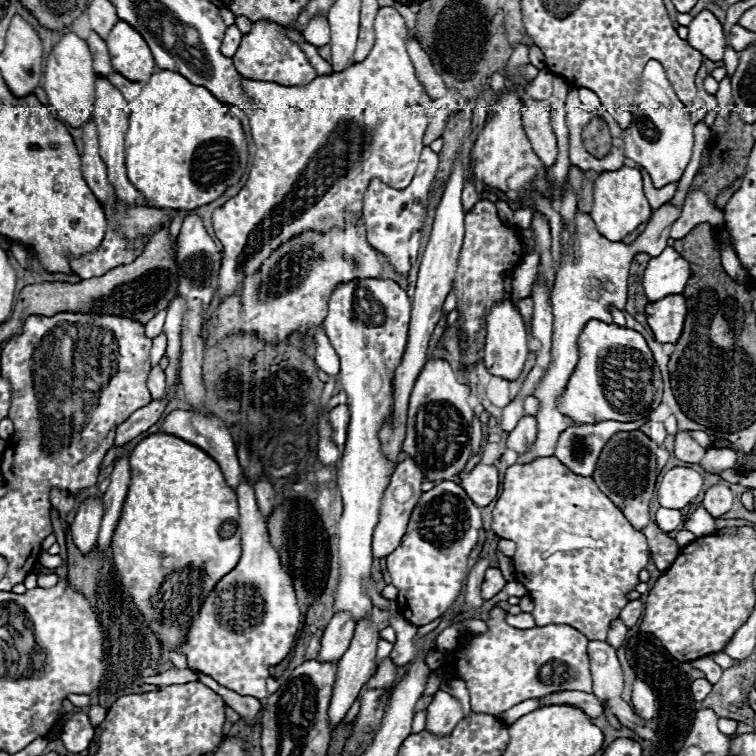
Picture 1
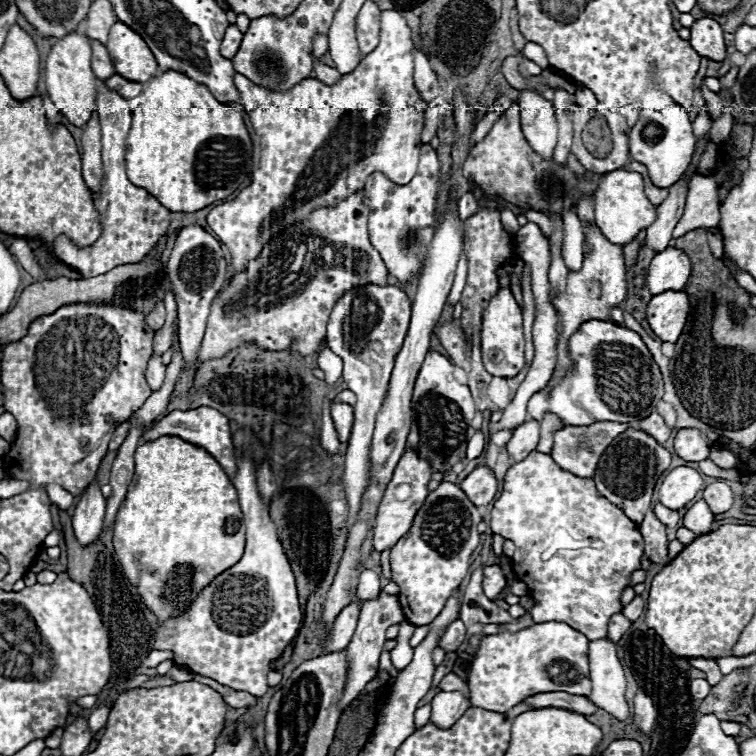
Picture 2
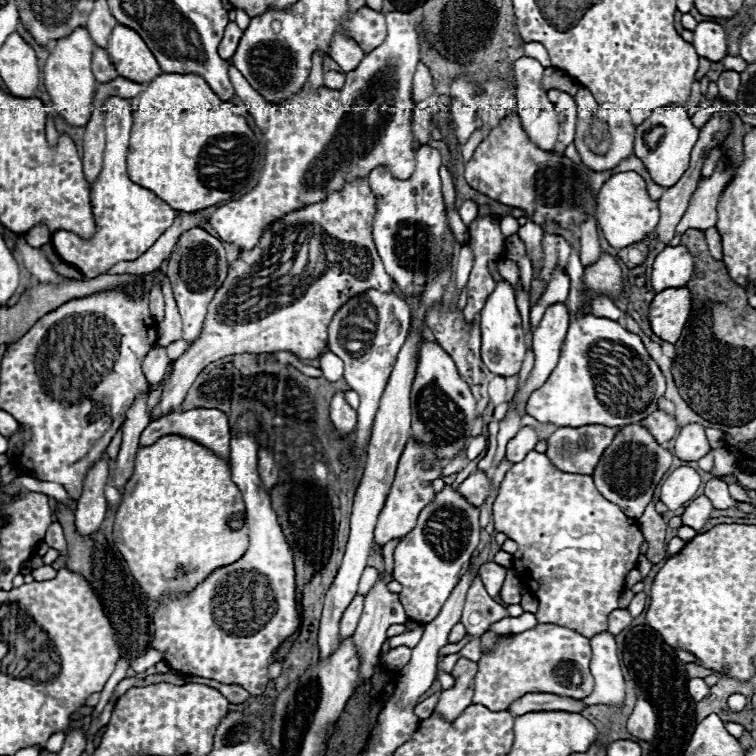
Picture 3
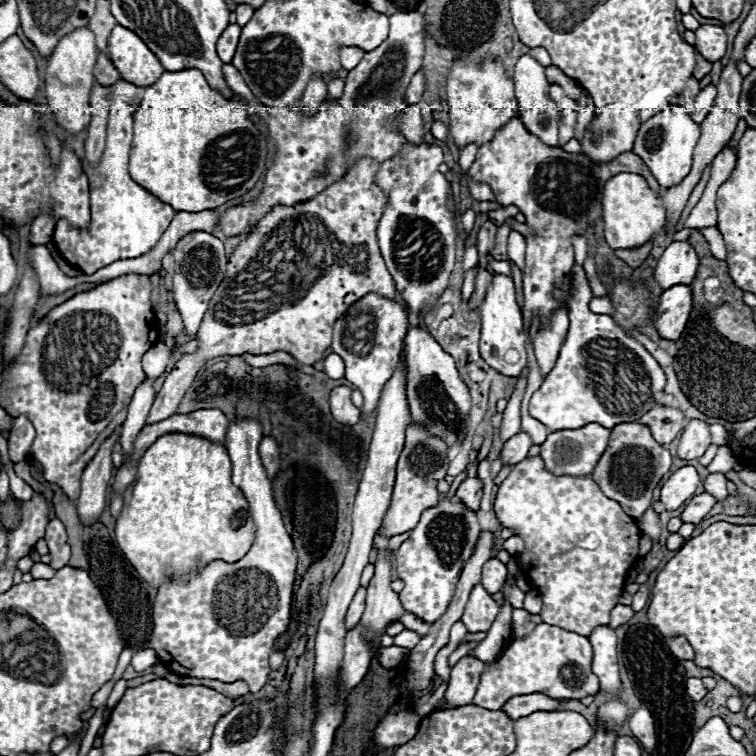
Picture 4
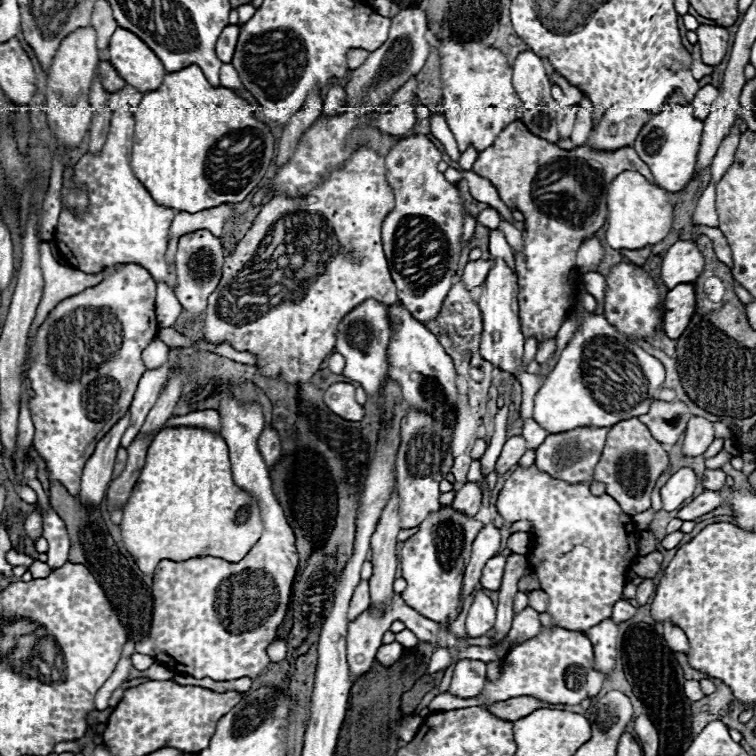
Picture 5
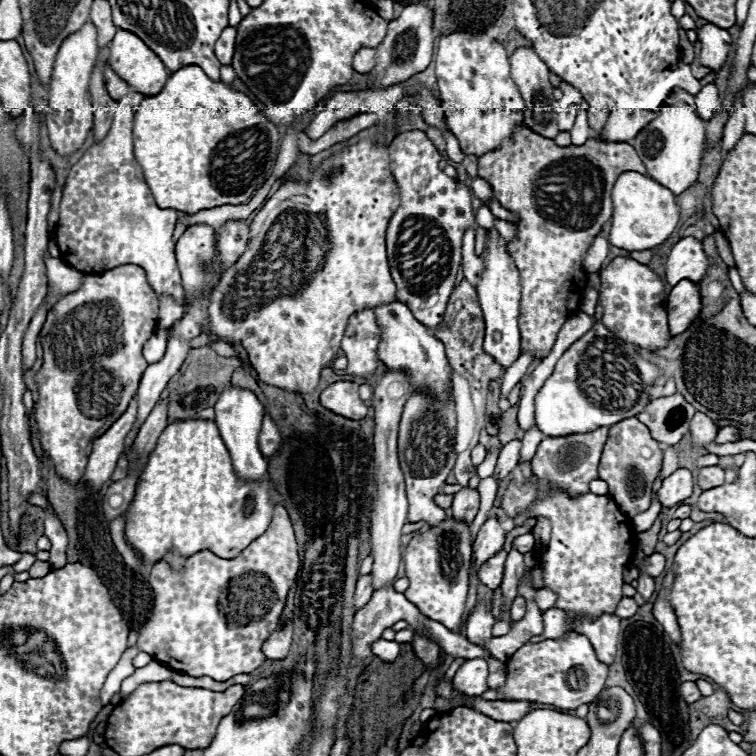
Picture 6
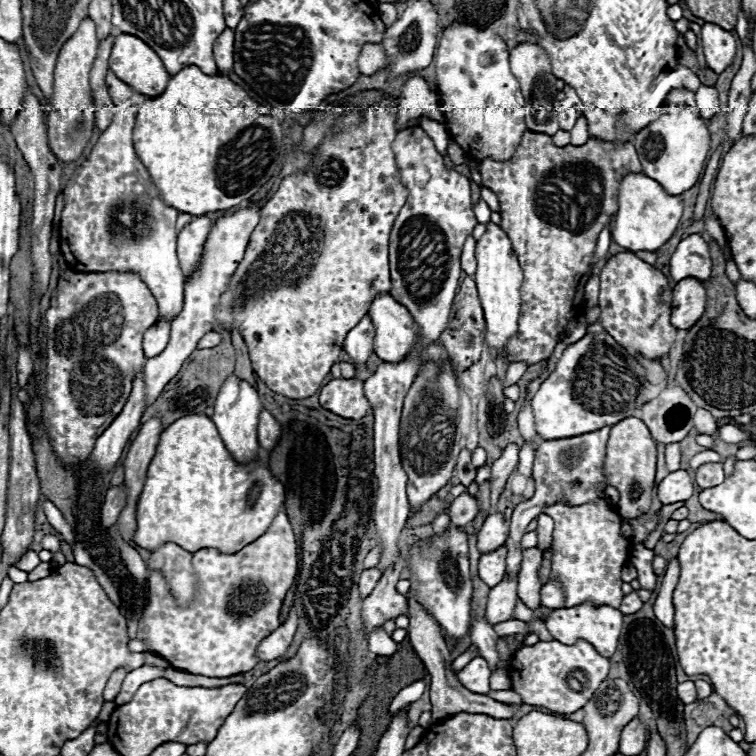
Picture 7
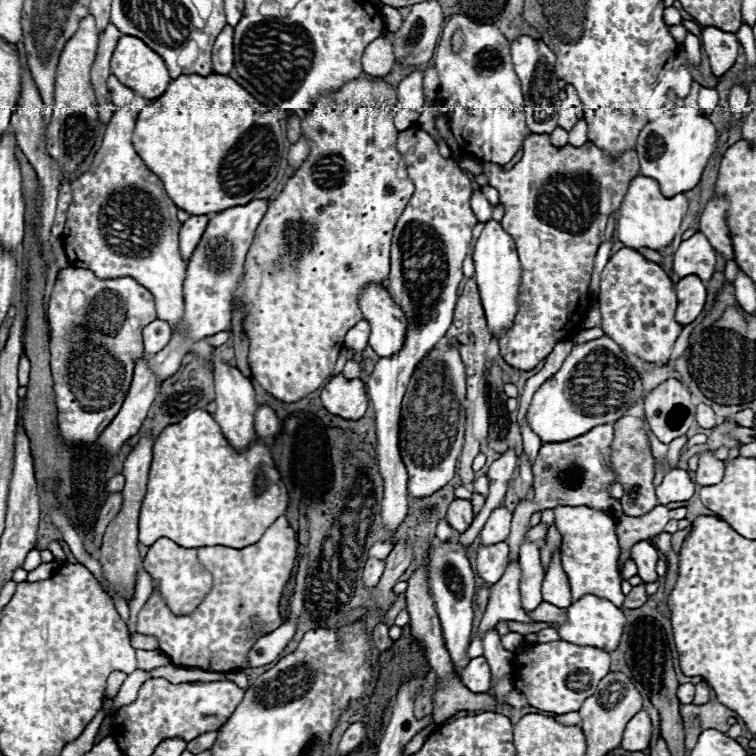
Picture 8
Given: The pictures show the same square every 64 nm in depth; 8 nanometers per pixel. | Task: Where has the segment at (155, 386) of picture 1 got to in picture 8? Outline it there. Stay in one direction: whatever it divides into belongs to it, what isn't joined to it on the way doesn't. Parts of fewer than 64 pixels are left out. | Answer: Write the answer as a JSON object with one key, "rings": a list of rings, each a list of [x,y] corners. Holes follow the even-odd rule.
{"rings":[[[154,320],[144,328],[144,352],[146,354],[160,352],[170,342],[170,336],[172,336],[170,326],[162,320]]]}

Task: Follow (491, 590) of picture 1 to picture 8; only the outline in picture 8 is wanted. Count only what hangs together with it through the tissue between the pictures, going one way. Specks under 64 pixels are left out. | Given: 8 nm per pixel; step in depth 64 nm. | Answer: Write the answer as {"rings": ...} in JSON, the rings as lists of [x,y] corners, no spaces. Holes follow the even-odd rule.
{"rings":[[[506,542],[478,546],[476,574],[480,578],[484,578],[486,584],[496,584],[500,580],[500,576],[504,574],[506,564],[508,564],[508,544]]]}

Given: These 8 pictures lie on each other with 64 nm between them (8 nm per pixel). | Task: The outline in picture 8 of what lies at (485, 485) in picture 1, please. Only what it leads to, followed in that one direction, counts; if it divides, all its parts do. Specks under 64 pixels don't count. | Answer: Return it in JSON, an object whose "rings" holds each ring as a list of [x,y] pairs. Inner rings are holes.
{"rings":[[[454,500],[448,508],[448,514],[446,514],[446,520],[448,524],[458,532],[462,534],[474,520],[474,512],[472,512],[472,504],[470,500]]]}

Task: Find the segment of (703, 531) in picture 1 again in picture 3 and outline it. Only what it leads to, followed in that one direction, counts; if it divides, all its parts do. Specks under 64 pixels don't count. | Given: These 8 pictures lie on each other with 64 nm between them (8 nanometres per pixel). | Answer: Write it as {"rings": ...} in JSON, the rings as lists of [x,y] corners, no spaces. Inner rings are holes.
{"rings":[[[698,496],[686,506],[686,510],[682,514],[682,522],[686,526],[700,530],[706,524],[706,520],[710,518],[710,512],[712,512],[712,502],[706,496]]]}

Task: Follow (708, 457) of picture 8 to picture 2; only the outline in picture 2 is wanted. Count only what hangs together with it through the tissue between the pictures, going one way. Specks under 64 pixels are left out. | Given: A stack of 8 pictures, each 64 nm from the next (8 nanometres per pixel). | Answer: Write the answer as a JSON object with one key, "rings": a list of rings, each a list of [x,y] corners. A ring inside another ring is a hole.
{"rings":[[[714,482],[714,484],[708,484],[704,488],[704,500],[710,504],[714,514],[722,514],[722,512],[730,510],[734,496],[732,496],[732,490],[730,490],[728,484]]]}

